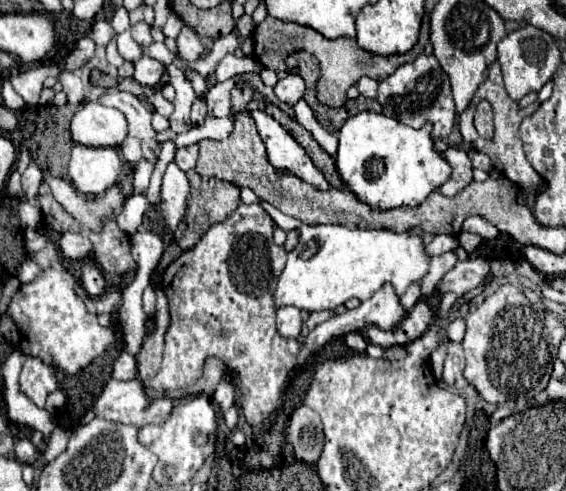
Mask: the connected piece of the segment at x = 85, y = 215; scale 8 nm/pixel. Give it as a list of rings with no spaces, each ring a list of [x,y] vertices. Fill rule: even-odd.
[[[45,172],[43,180],[51,186],[55,200],[73,218],[77,218],[87,228],[93,228],[95,232],[97,232],[97,228],[101,228],[101,220],[105,220],[109,216],[115,218],[117,212],[121,212],[121,208],[123,208],[123,192],[117,186],[111,186],[101,196],[83,196],[83,194],[75,192],[73,184],[65,178],[55,178]]]

